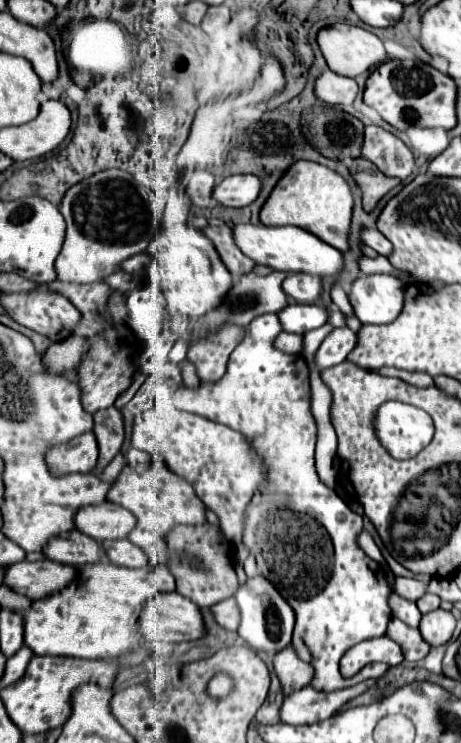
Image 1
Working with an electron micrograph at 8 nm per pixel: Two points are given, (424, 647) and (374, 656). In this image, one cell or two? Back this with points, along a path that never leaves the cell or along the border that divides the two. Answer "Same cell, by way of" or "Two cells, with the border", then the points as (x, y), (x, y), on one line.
Two cells, with the border (386, 635), (389, 635), (389, 638), (392, 638), (403, 649), (404, 661)

